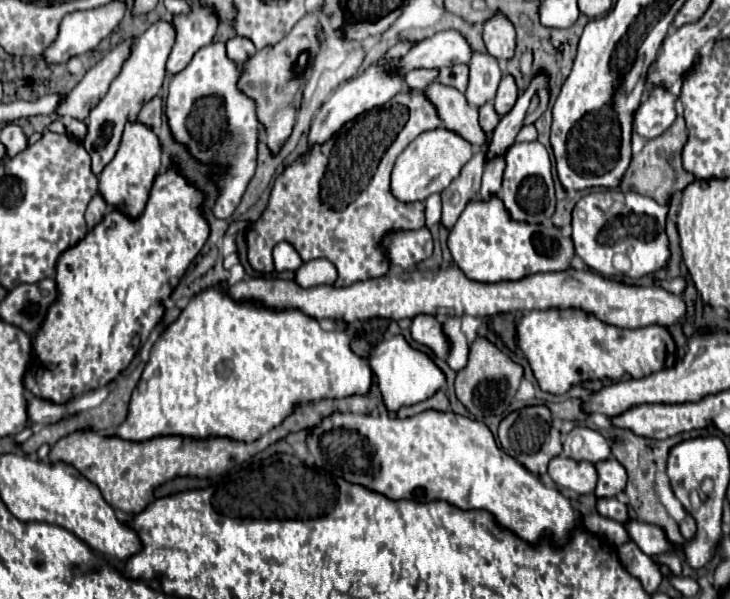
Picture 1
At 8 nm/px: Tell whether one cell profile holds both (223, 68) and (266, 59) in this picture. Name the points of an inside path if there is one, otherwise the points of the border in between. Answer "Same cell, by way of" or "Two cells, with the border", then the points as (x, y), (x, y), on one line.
Two cells, with the border (243, 65), (243, 73), (239, 80), (239, 88), (242, 91), (244, 91), (244, 93), (246, 93), (248, 97), (251, 97), (255, 101), (259, 122)

